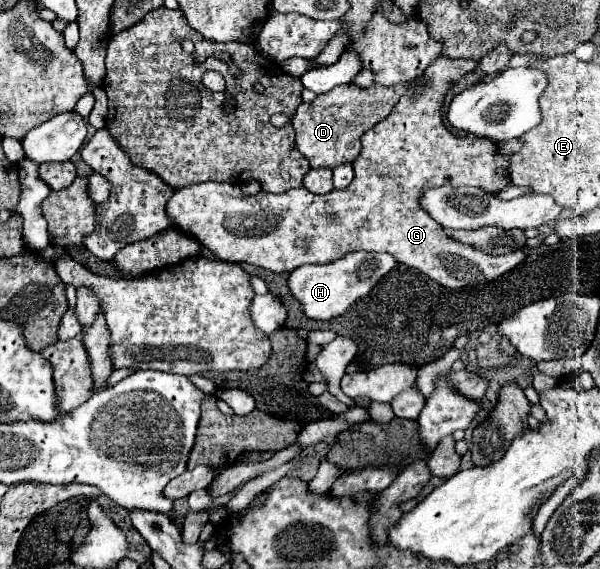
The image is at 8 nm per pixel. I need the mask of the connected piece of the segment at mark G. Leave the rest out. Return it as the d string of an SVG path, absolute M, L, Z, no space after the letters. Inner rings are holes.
M441 57L433 65L429 65L423 73L425 81L413 81L411 87L399 99L395 111L369 129L361 141L361 153L355 159L355 179L343 191L329 191L325 195L315 195L305 187L289 189L285 193L257 193L253 197L243 197L239 185L233 183L199 183L191 187L177 189L175 195L167 203L167 215L171 215L173 223L179 225L185 233L199 237L199 241L209 247L217 257L227 261L243 261L251 263L275 273L293 271L305 263L329 263L343 257L349 251L387 251L399 263L407 267L419 269L429 275L433 281L447 289L461 289L483 285L487 281L497 279L499 275L511 271L525 259L523 251L507 253L507 255L487 255L477 251L471 245L463 245L449 235L441 223L435 223L419 203L419 195L427 191L427 187L443 187L443 185L475 185L489 193L499 193L501 189L513 185L509 179L511 155L499 153L499 143L493 139L475 139L475 137L457 137L443 123L443 101L451 91L455 81L463 79L467 73L477 69L477 61L471 59L447 59ZM497 169L503 169L505 175L499 175Z

